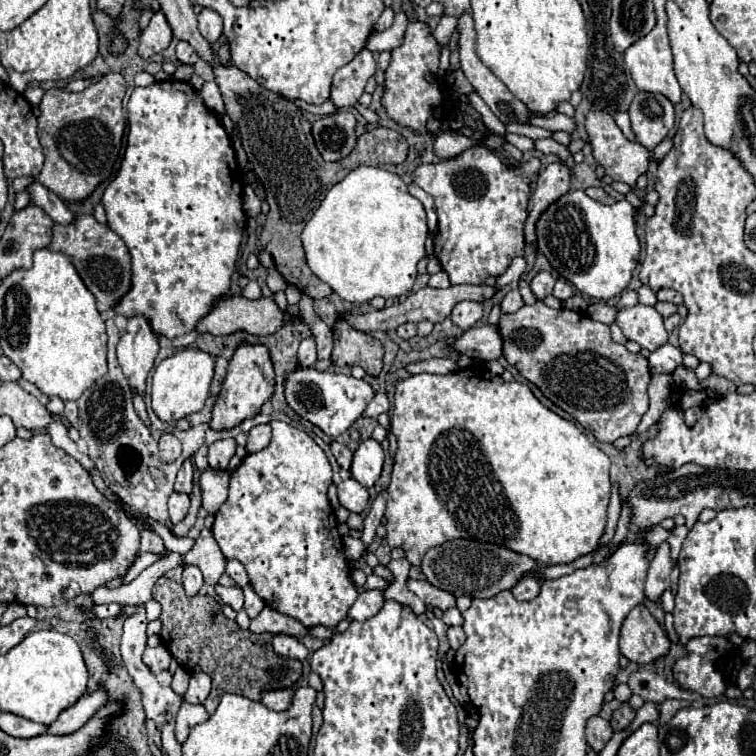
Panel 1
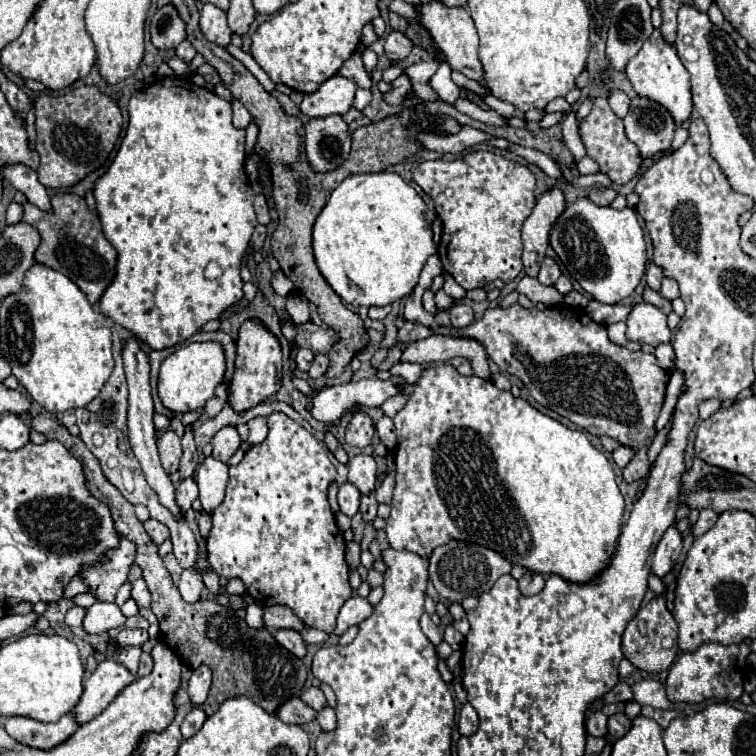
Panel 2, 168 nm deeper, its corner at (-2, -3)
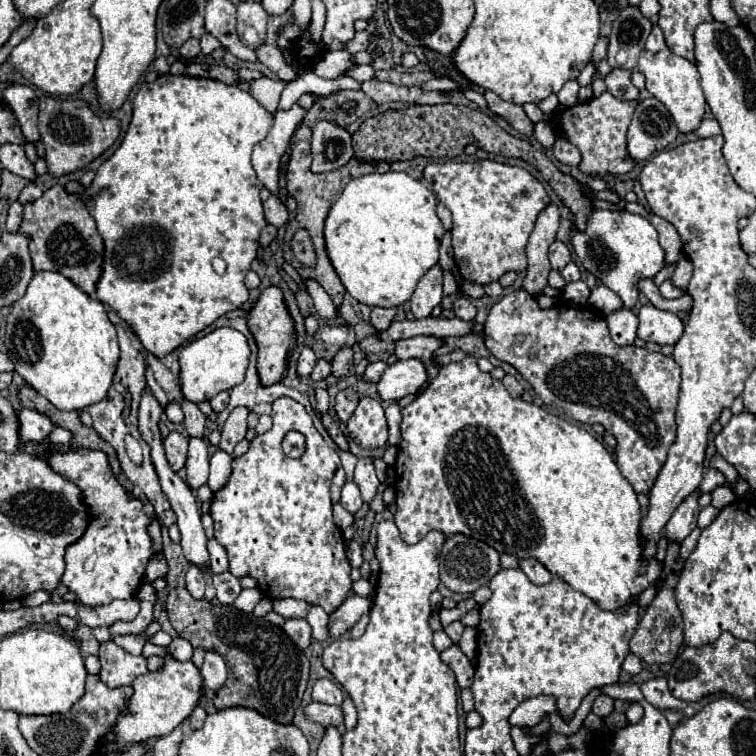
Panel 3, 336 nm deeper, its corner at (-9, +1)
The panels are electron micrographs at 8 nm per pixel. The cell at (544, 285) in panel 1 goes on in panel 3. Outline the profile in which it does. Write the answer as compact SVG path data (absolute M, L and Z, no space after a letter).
M554 242L552 246L550 246L550 266L554 268L554 270L562 270L572 258L570 258L570 250L566 248L566 244L562 244L562 242Z

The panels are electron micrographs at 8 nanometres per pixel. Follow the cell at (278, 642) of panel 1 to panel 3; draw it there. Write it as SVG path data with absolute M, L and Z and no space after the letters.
M294 618L294 620L286 620L284 622L284 632L302 648L306 650L310 646L310 640L312 640L312 628L310 624L304 620L304 618Z

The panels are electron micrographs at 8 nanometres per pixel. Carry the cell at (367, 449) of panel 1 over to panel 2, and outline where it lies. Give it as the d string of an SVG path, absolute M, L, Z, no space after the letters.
M359 454L353 460L349 460L349 464L351 464L351 472L349 472L351 484L361 494L373 492L375 490L375 480L377 480L377 464L375 464L373 456Z

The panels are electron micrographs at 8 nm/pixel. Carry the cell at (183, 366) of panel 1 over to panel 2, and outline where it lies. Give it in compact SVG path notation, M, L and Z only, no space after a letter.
M219 342L185 344L161 364L159 396L171 412L185 414L203 408L203 404L209 398L213 398L215 388L223 382L223 378L225 378L225 352Z

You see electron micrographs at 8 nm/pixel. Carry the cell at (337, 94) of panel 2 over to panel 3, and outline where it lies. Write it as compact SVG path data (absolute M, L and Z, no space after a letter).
M294 104L290 110L278 110L274 114L274 124L268 136L258 142L252 152L252 166L256 170L256 176L272 194L278 194L280 158L288 150L290 138L304 116L306 108L302 108L300 104Z

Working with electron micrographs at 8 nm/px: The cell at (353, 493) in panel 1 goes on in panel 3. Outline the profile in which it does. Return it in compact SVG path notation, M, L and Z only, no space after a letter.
M346 482L346 484L344 484L340 504L342 504L342 506L348 510L348 512L352 512L352 514L356 514L356 510L362 506L360 490L358 490L358 486L356 486L354 482Z

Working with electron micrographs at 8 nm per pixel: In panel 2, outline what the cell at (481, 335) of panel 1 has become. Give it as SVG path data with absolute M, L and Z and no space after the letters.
M431 336L425 340L411 342L403 350L401 362L419 362L419 364L445 362L445 360L451 360L455 356L469 358L471 366L473 366L473 374L483 378L483 380L489 380L491 372L489 372L485 350L481 348L481 344L477 344L475 340L469 340L469 338Z

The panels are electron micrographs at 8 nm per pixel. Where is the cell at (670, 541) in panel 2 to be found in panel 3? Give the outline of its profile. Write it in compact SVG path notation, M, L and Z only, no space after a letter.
M690 494L672 514L672 518L666 524L666 538L668 542L678 542L682 544L684 538L696 528L696 518L698 518L700 506L698 506L698 494Z

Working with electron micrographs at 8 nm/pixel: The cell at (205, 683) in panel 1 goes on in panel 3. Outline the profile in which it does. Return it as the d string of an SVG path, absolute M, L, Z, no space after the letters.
M206 652L200 674L202 674L202 688L216 692L226 682L224 658L218 652Z

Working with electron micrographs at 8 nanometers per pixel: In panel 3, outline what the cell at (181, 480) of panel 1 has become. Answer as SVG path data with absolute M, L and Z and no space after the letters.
M188 400L182 402L182 410L184 410L184 416L186 416L184 426L186 426L188 436L190 436L190 438L192 438L192 436L200 436L200 438L204 438L206 416L198 410L198 406L196 406L194 402L188 402Z

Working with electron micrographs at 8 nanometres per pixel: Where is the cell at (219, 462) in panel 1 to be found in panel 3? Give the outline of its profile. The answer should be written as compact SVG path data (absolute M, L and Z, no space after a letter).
M244 406L232 410L232 414L228 416L226 424L222 426L220 450L232 454L234 446L236 446L240 440L244 440L246 430L248 430L248 426L246 426L246 416L248 416L248 408L244 408Z

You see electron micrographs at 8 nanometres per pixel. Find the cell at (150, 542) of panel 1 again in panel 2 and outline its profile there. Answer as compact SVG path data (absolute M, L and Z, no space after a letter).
M153 518L147 520L145 522L145 530L149 532L149 536L151 536L151 540L155 544L161 544L161 542L165 542L169 538L169 528L165 524L161 524L159 520L153 520Z

